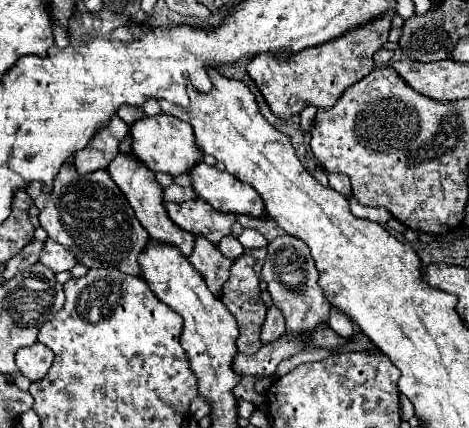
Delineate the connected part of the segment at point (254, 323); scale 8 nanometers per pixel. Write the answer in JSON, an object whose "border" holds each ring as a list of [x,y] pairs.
{"border":[[[248,253],[240,255],[234,265],[230,267],[230,279],[224,283],[222,287],[222,295],[220,299],[224,301],[224,305],[228,307],[228,311],[236,317],[238,321],[238,327],[240,327],[240,337],[238,337],[238,349],[240,353],[256,353],[262,343],[260,343],[260,331],[262,331],[262,325],[266,321],[266,305],[260,298],[260,278],[254,271],[254,263],[256,259]]]}

